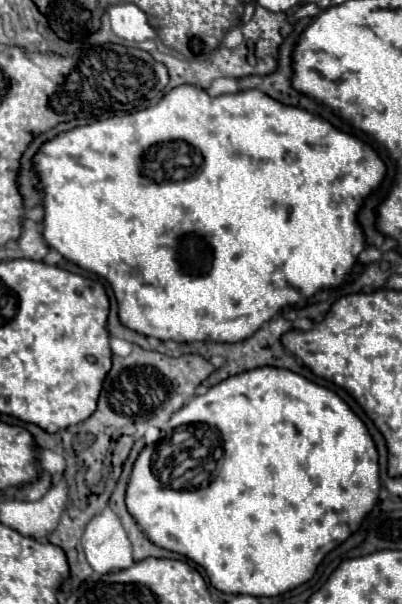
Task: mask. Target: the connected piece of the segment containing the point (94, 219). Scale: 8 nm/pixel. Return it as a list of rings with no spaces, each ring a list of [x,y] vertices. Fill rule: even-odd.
[[[182,85],[182,87],[174,87],[170,93],[166,93],[162,97],[162,101],[158,101],[154,107],[148,107],[144,111],[138,111],[138,113],[132,113],[132,115],[124,115],[124,117],[112,117],[112,119],[106,119],[106,121],[96,121],[92,125],[84,125],[84,127],[76,127],[72,131],[66,131],[62,135],[58,135],[56,139],[48,141],[42,145],[42,149],[38,151],[38,155],[34,157],[34,165],[36,165],[36,171],[40,173],[40,179],[42,179],[42,187],[44,187],[44,239],[48,245],[52,245],[60,255],[64,255],[66,259],[70,259],[72,263],[80,265],[82,269],[88,269],[100,277],[104,277],[114,293],[116,293],[116,299],[118,299],[118,315],[120,315],[120,321],[122,325],[126,325],[128,329],[132,331],[138,331],[142,335],[152,335],[152,337],[158,337],[162,341],[176,341],[176,343],[184,343],[184,341],[228,341],[228,343],[234,343],[234,341],[242,341],[250,335],[254,335],[262,323],[270,321],[274,315],[278,315],[286,305],[296,305],[296,299],[312,299],[316,295],[316,291],[324,291],[324,289],[338,289],[346,283],[346,277],[348,275],[354,275],[354,267],[358,263],[358,255],[368,247],[368,241],[366,241],[366,235],[362,231],[362,225],[358,223],[358,211],[364,203],[364,199],[368,195],[372,195],[384,181],[386,177],[386,165],[384,161],[378,157],[378,153],[366,145],[364,141],[360,141],[358,137],[350,135],[350,133],[344,133],[340,129],[336,129],[332,123],[328,123],[326,119],[318,117],[318,115],[312,115],[308,113],[306,109],[300,109],[300,107],[292,107],[292,105],[284,105],[272,97],[268,97],[266,93],[262,91],[256,91],[256,89],[248,89],[248,91],[240,91],[240,93],[232,93],[232,95],[218,95],[218,97],[212,97],[208,95],[204,89],[198,89],[198,87],[190,87],[190,85]]]

